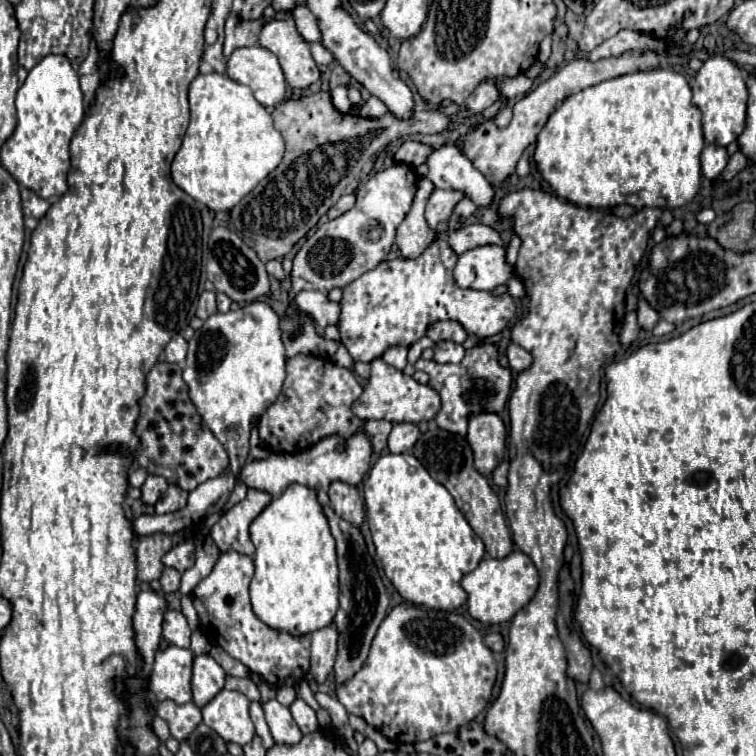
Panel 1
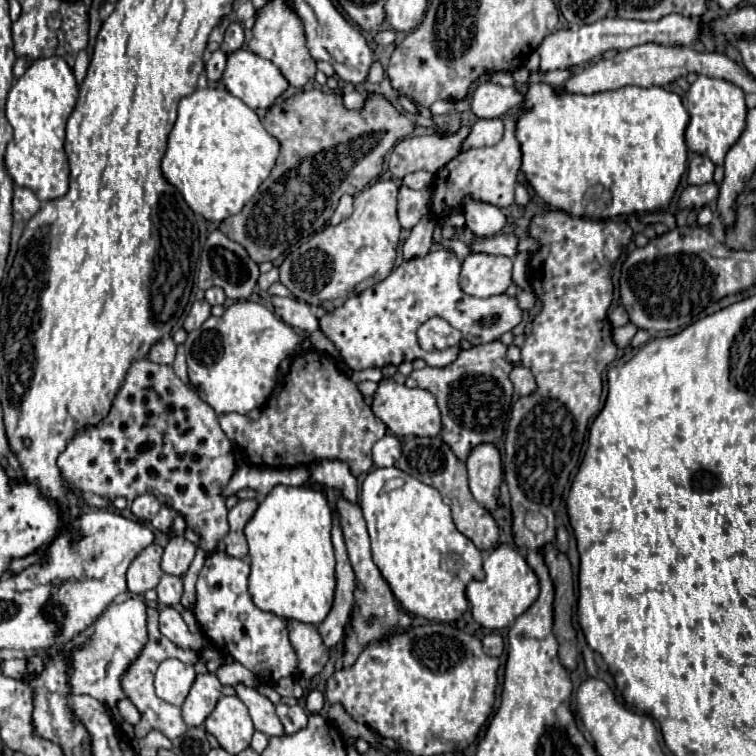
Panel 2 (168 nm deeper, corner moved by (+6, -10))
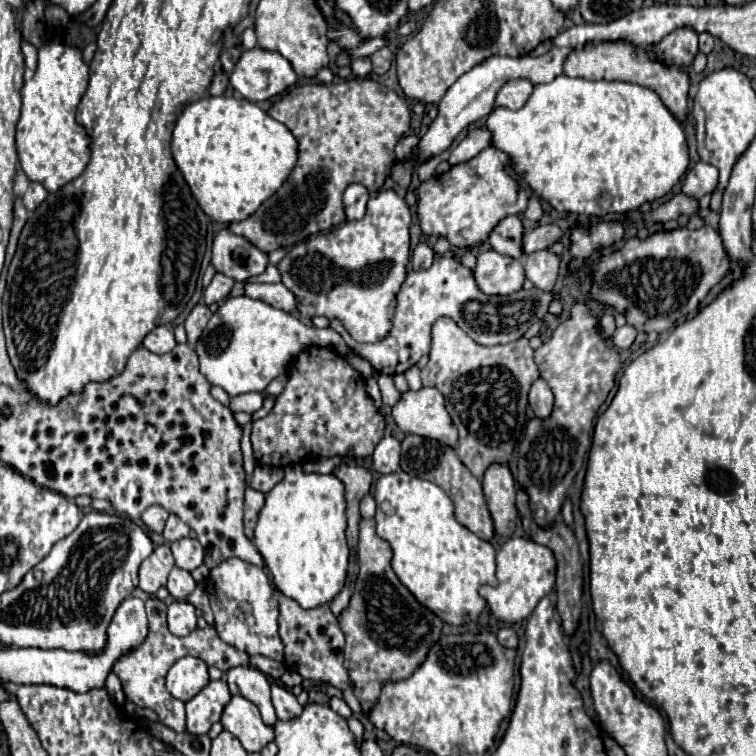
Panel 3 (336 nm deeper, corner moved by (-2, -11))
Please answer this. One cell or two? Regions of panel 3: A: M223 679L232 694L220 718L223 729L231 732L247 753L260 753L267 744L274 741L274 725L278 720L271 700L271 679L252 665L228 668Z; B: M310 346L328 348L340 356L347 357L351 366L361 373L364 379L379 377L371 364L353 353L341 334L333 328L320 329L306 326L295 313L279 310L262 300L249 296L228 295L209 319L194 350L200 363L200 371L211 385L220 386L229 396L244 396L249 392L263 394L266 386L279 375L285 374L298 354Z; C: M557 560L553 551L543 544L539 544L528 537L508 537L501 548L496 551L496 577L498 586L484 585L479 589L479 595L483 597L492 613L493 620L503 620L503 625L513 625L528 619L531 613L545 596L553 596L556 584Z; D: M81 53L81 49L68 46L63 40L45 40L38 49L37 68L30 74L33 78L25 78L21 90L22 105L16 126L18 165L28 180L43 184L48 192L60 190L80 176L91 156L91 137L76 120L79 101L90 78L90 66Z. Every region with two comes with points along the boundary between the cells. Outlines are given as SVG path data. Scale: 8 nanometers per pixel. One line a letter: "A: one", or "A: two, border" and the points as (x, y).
A: two, border (232, 695), (238, 694), (246, 697), (257, 708), (261, 718), (273, 726)
B: one
C: one
D: one

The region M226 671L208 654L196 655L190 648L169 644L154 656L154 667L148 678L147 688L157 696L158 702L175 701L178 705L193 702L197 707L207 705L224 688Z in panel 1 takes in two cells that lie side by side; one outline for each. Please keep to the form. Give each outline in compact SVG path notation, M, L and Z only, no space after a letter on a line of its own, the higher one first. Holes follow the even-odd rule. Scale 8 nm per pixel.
M169 644L154 656L154 667L147 688L158 702L175 701L178 705L192 702L192 668L195 654L190 648Z
M208 654L196 655L192 668L192 702L202 708L224 688L226 671Z

